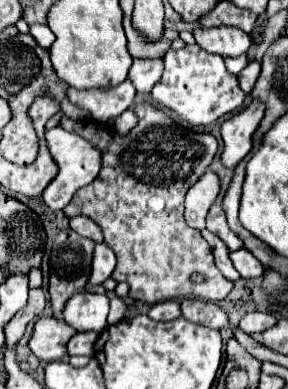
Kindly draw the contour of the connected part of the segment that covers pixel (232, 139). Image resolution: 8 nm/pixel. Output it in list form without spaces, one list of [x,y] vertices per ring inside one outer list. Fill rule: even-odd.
[[[252,100],[248,108],[232,116],[222,124],[222,140],[224,140],[224,152],[222,162],[226,166],[236,166],[252,148],[252,132],[256,132],[262,116],[264,116],[262,102]]]

